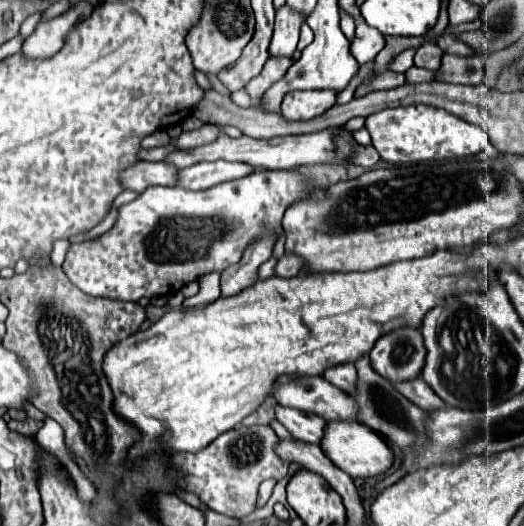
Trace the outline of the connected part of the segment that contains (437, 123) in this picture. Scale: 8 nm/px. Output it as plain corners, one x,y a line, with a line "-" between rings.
412,103
406,107
394,107
368,115
364,127
372,135
372,145
388,163
456,159
476,155
490,143
490,137
478,125
472,125
444,109
422,103

